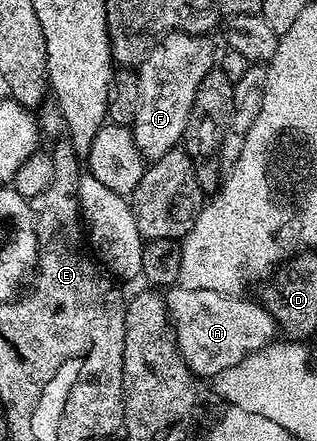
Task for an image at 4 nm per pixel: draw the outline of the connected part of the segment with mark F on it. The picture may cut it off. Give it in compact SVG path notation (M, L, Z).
M170 31L156 43L153 50L147 55L142 63L138 64L137 76L139 80L139 102L133 134L137 149L143 154L144 160L154 161L160 159L165 153L169 153L174 147L180 146L185 129L189 125L189 117L193 109L193 101L197 97L197 89L201 81L205 81L205 73L213 69L217 55L211 52L208 40L201 35L190 35L184 31Z

